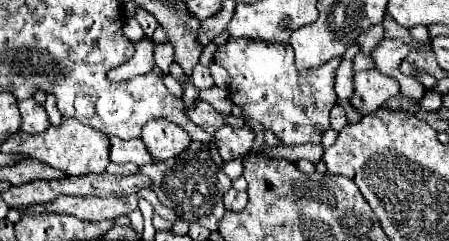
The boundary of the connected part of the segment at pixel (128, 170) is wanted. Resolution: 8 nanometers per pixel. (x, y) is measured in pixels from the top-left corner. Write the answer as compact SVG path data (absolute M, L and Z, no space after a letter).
M125 163L125 164L110 164L108 166L108 174L113 174L113 175L120 175L120 176L125 176L125 175L130 175L130 174L135 174L139 170L138 166L132 163Z

